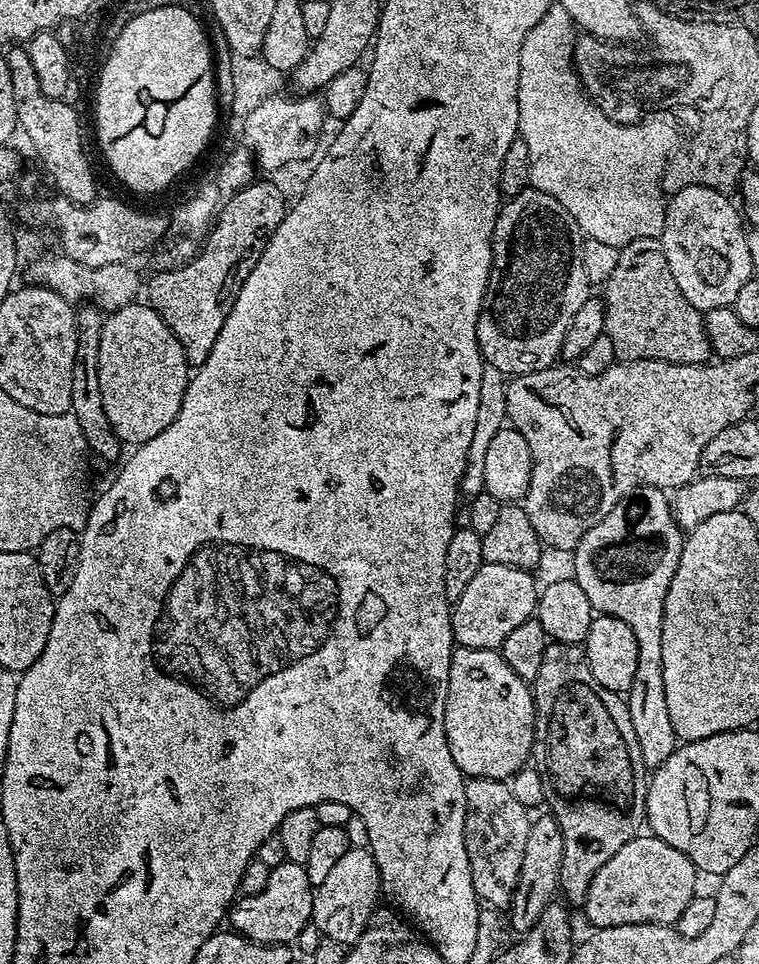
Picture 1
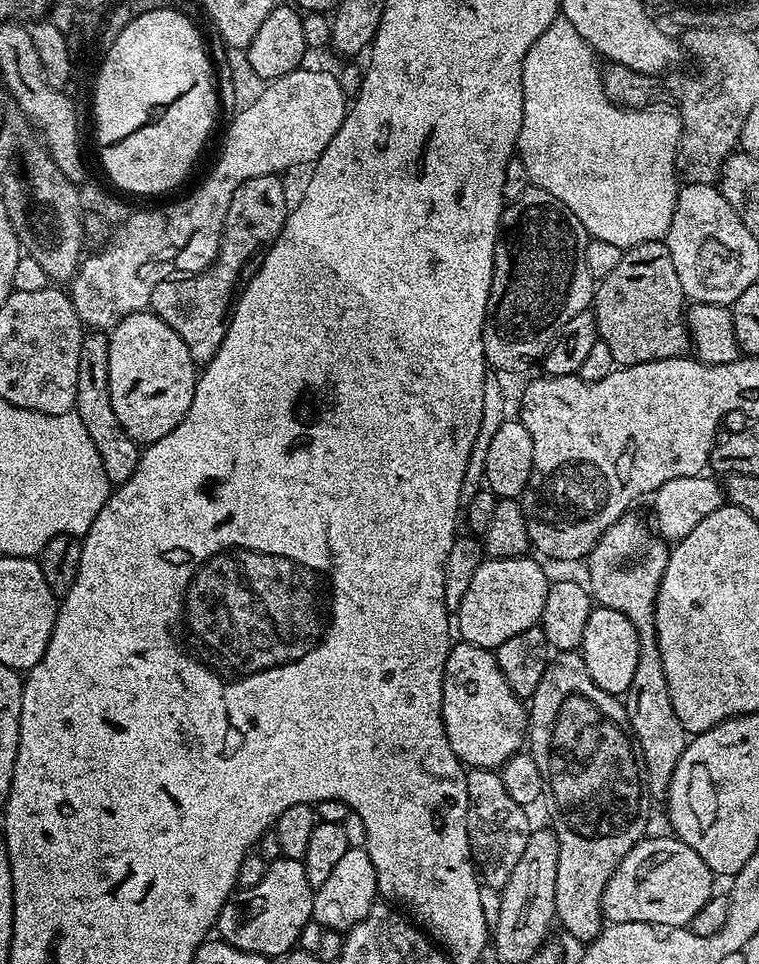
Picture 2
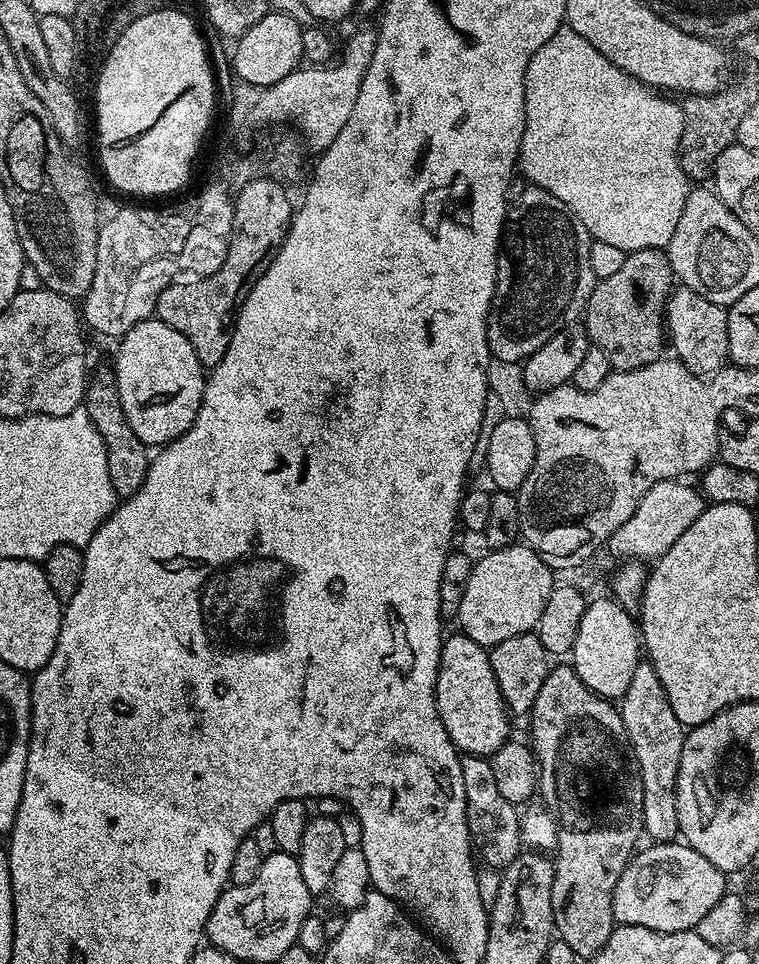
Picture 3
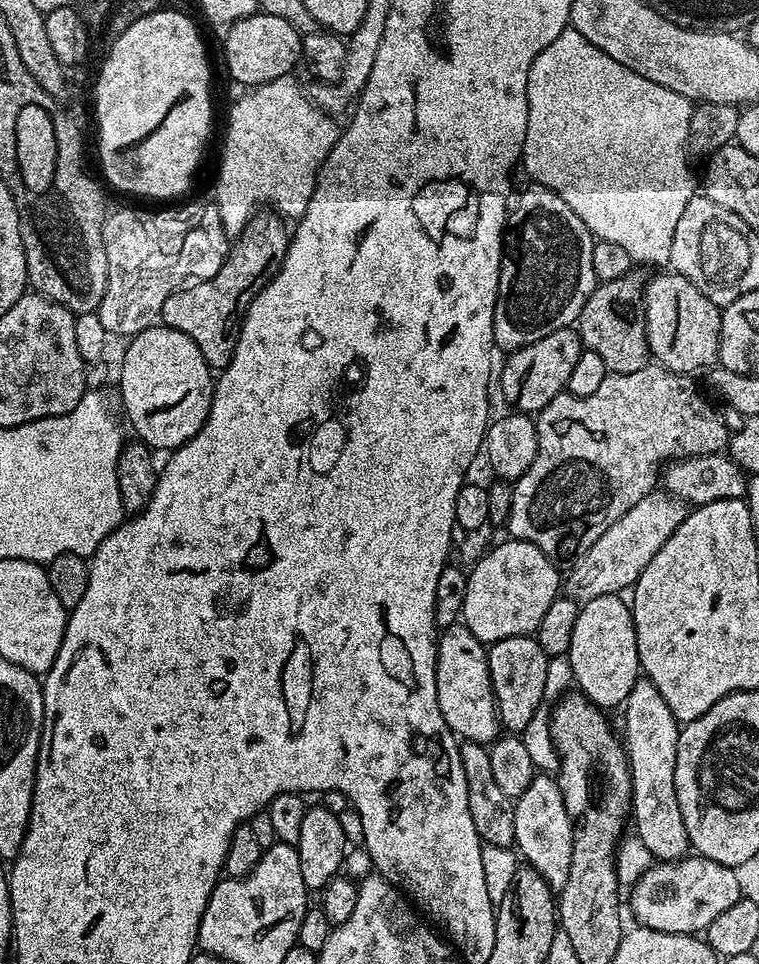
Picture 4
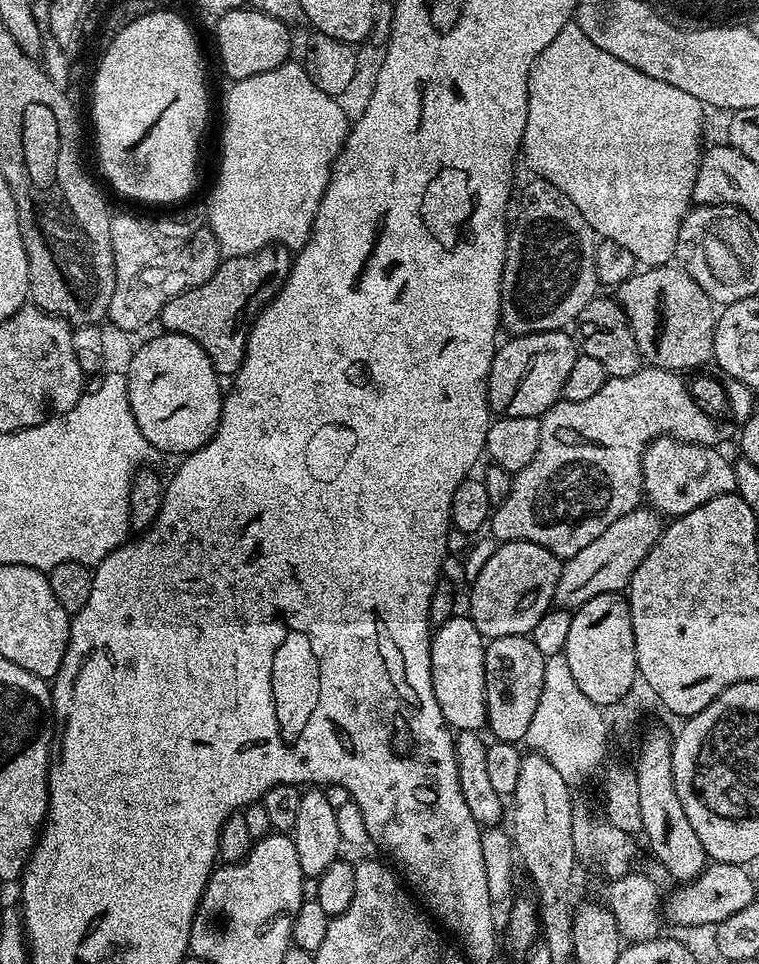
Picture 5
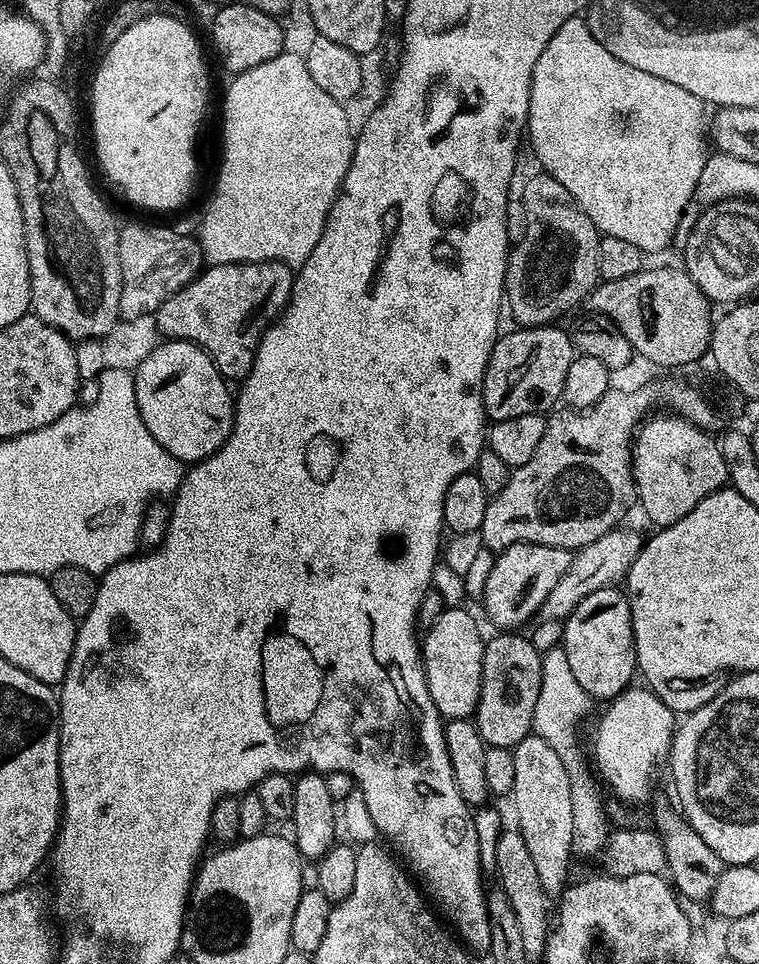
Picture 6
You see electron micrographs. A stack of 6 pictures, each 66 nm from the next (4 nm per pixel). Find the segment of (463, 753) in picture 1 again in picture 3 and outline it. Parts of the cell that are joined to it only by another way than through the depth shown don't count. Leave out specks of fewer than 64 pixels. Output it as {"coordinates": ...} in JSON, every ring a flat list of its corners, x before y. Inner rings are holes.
{"coordinates":[[455,634,440,645,440,669,436,675,436,712,450,734,452,745,469,756,490,758,510,739,510,713,498,690,490,658,481,644,463,634]]}

